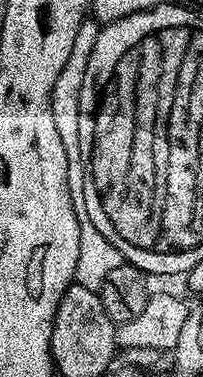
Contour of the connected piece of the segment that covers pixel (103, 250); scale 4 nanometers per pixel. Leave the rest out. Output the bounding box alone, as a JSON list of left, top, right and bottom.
[52,21,122,292]

